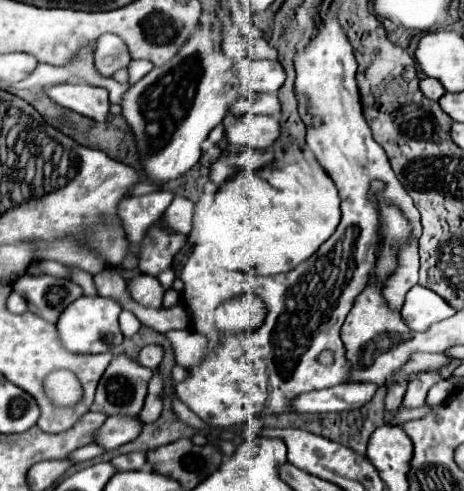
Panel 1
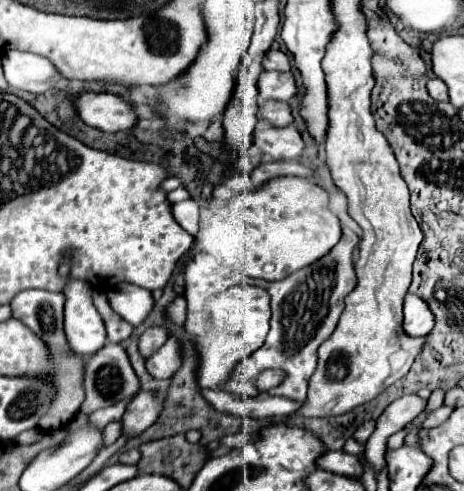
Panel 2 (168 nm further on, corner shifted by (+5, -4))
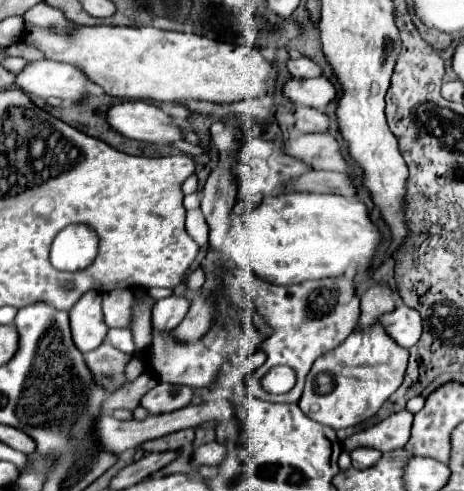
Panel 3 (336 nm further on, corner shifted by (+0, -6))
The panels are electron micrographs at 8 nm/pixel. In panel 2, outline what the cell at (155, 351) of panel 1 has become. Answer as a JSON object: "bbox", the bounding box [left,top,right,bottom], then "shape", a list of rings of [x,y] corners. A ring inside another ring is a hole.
{"bbox":[140,325,168,357],"shape":[[[154,325],[154,327],[146,329],[142,333],[142,337],[140,337],[140,353],[142,353],[142,357],[148,357],[152,351],[156,351],[166,341],[166,337],[168,337],[168,331],[164,327]]]}

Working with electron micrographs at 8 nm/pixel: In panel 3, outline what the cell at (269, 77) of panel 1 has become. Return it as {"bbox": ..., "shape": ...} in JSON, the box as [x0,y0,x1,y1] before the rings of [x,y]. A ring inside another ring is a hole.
{"bbox":[281,77,337,111],"shape":[[[291,77],[281,85],[281,93],[295,105],[305,105],[323,111],[327,103],[337,97],[337,87],[325,77],[315,77],[315,79]]]}

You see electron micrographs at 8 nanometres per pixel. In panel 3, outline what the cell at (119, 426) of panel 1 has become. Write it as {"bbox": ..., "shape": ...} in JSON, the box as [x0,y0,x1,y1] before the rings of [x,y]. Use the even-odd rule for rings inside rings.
{"bbox":[141,383,191,415],"shape":[[[159,383],[155,389],[151,389],[141,399],[141,407],[149,411],[149,415],[159,413],[173,413],[191,401],[191,387],[185,385],[171,385],[171,383]]]}

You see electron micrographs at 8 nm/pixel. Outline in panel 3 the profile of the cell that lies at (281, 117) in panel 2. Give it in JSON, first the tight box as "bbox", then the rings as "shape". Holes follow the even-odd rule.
{"bbox":[295,107,329,133],"shape":[[[311,107],[295,109],[295,131],[297,133],[325,133],[329,125],[329,117],[323,111]]]}

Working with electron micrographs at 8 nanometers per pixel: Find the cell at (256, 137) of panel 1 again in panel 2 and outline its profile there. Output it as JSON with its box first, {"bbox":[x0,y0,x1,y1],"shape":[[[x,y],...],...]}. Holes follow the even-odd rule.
{"bbox":[254,125,306,161],"shape":[[[290,125],[256,129],[254,147],[258,147],[272,161],[298,161],[306,145],[300,137],[300,131],[294,125]]]}

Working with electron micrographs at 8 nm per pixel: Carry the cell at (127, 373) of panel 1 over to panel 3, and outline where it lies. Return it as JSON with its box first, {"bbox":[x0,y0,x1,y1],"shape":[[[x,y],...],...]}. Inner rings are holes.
{"bbox":[83,343,131,393],"shape":[[[101,343],[99,349],[93,349],[91,353],[83,355],[89,371],[93,373],[93,381],[101,385],[107,393],[115,393],[121,389],[125,379],[125,367],[131,361],[131,355],[111,347],[111,343]]]}

